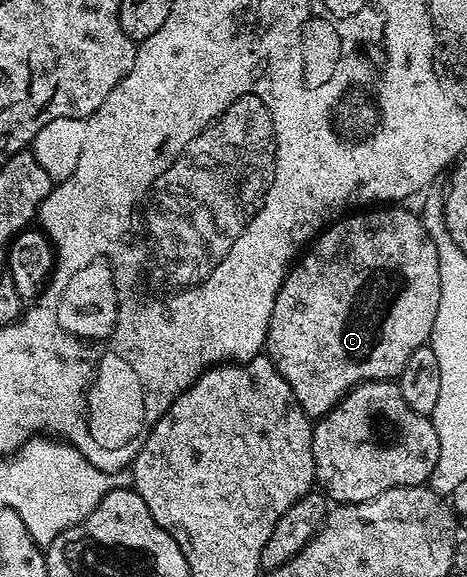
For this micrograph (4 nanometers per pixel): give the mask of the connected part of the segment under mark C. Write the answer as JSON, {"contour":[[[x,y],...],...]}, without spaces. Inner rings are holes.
{"contour":[[[390,204],[385,208],[370,208],[365,212],[354,212],[325,227],[322,233],[309,243],[305,253],[290,267],[290,273],[286,275],[284,284],[276,296],[264,350],[274,361],[284,380],[288,380],[288,388],[292,388],[292,396],[296,396],[300,408],[311,420],[323,418],[349,390],[353,390],[361,382],[393,379],[402,371],[402,366],[408,364],[410,352],[429,343],[430,333],[436,324],[436,312],[440,308],[440,260],[436,256],[436,244],[431,240],[421,217],[415,211],[413,214],[412,211],[401,210],[398,206],[401,205]]]}

